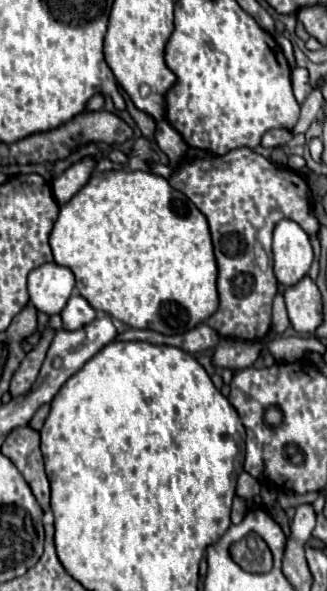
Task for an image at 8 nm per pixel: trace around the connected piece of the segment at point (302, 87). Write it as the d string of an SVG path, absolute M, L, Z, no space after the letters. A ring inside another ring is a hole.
M295 68L293 74L291 74L291 80L293 80L293 92L295 92L295 98L299 102L305 100L305 96L309 94L311 86L309 86L309 74L305 68Z

